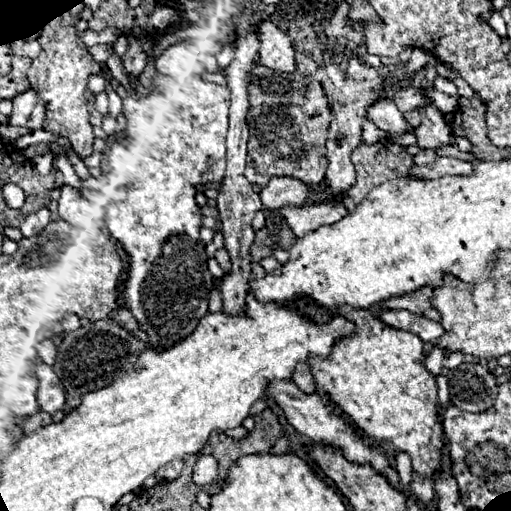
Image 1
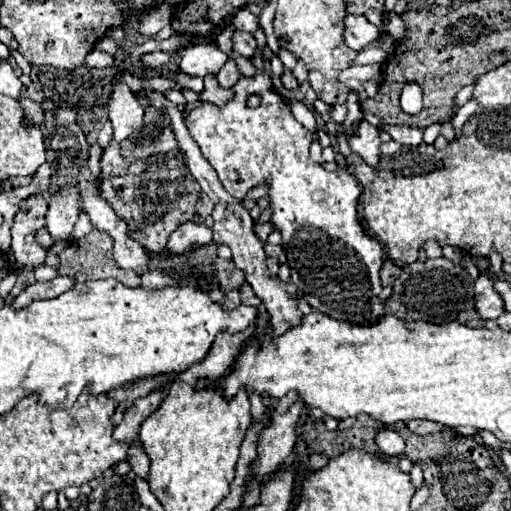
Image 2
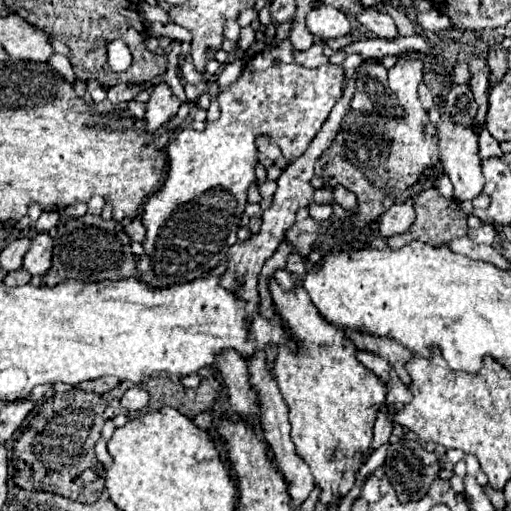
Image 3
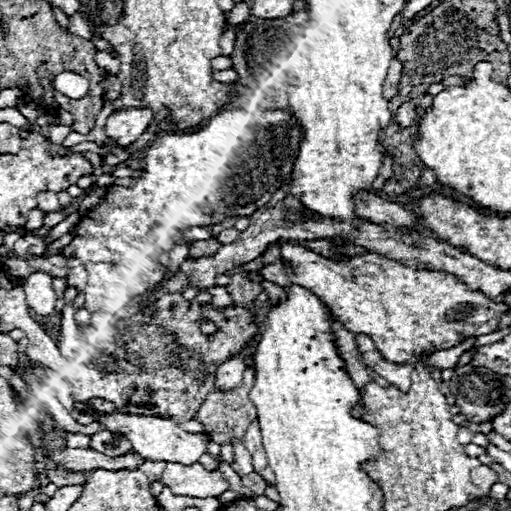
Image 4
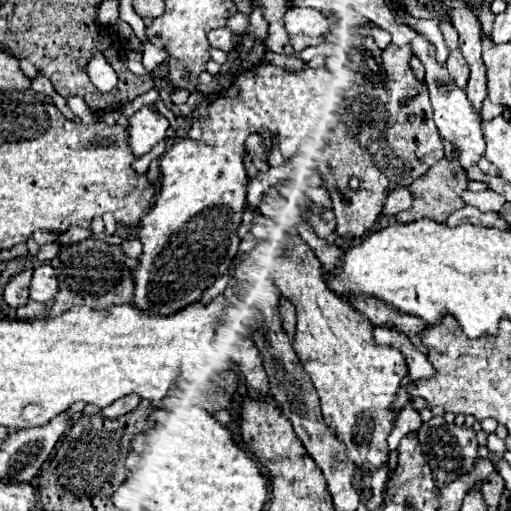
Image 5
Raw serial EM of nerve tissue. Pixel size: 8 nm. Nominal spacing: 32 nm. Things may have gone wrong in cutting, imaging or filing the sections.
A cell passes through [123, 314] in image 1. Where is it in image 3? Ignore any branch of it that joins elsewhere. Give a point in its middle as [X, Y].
[134, 228]

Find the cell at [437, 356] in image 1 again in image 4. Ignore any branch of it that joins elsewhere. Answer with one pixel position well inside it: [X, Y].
[445, 359]

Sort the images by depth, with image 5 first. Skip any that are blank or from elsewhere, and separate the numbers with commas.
5, 4, 3, 2, 1

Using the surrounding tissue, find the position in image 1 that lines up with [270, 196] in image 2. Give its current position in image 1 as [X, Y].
[189, 195]

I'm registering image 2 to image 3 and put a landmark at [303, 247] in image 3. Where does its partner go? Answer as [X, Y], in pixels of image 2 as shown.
[224, 286]

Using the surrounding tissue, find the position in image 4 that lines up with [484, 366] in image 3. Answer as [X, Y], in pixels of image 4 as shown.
[374, 465]

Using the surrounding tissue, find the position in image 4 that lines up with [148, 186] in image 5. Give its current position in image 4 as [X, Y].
[186, 117]

